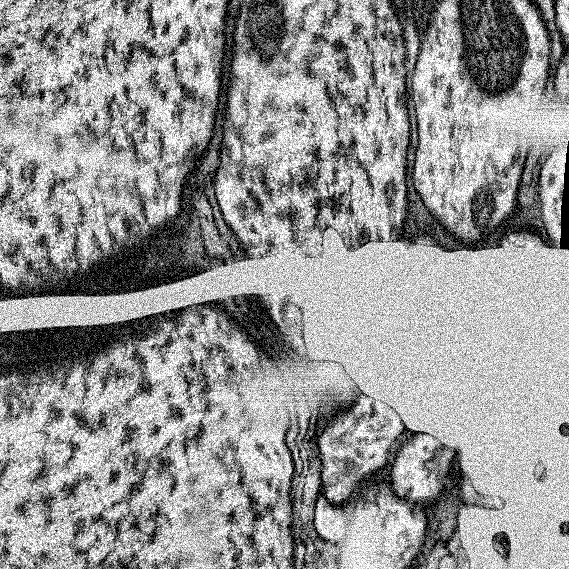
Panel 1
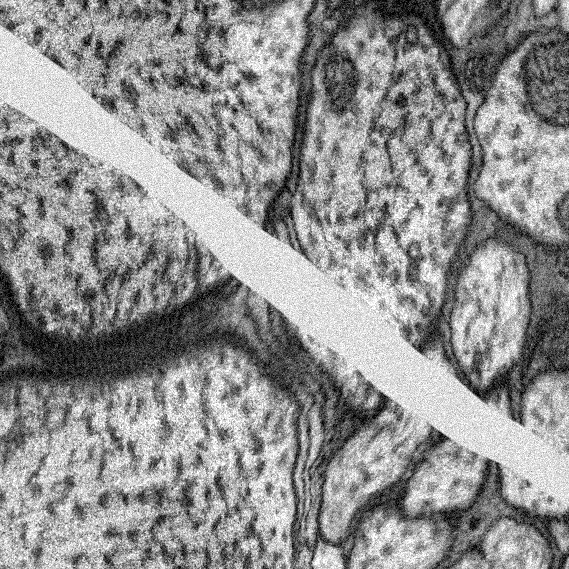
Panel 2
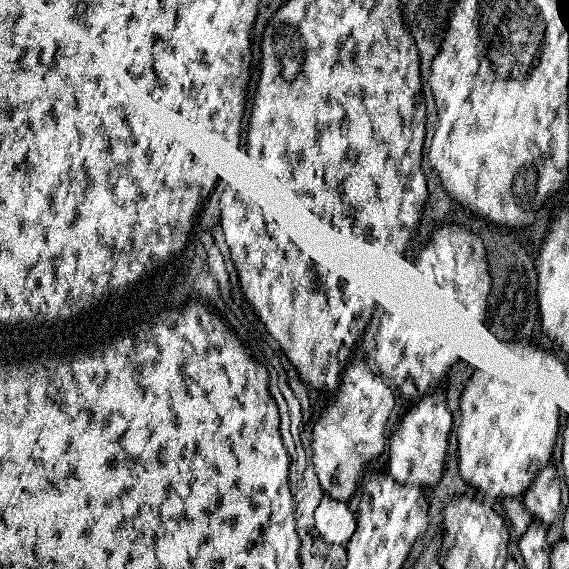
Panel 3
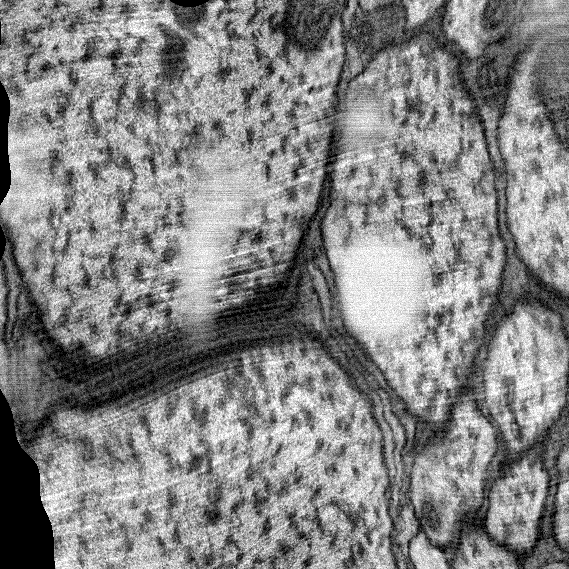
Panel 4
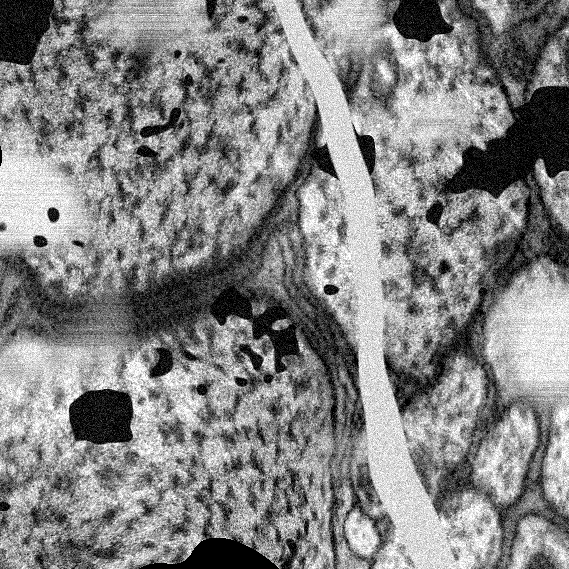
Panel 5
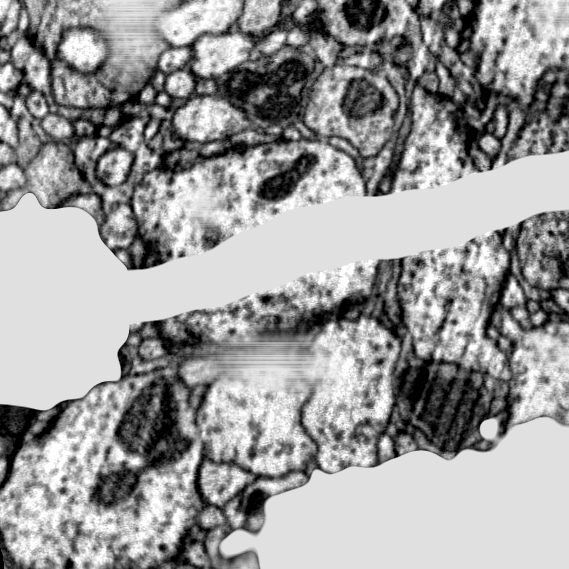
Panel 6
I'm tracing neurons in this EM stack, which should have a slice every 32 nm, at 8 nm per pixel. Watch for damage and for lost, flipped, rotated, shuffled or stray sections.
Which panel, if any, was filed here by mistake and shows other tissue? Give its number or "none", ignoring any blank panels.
6

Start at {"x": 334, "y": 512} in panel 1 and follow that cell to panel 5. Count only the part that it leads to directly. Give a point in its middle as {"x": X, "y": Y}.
{"x": 361, "y": 535}

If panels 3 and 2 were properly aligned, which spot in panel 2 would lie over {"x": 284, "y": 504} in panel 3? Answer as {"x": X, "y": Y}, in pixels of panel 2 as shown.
{"x": 286, "y": 550}

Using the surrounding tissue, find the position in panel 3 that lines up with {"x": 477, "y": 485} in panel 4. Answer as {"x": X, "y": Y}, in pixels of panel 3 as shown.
{"x": 376, "y": 438}

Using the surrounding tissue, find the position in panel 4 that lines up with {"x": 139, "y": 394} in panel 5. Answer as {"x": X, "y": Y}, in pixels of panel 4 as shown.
{"x": 186, "y": 461}

